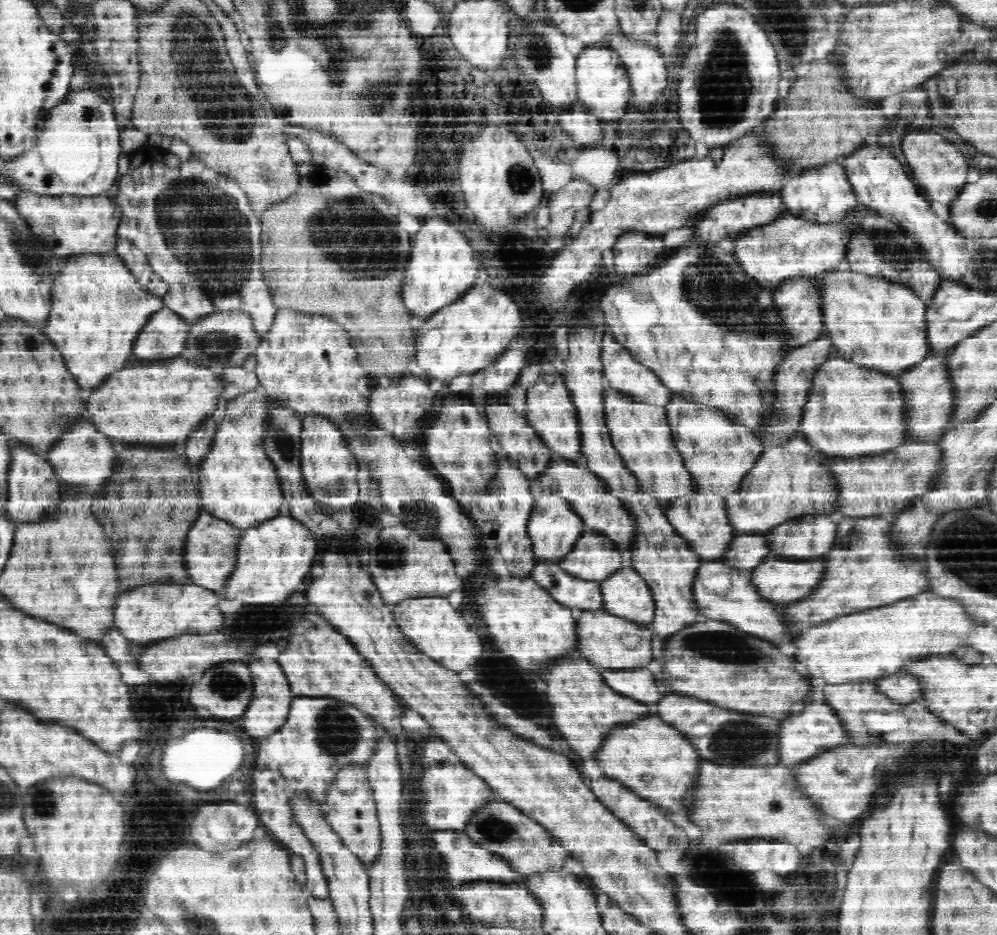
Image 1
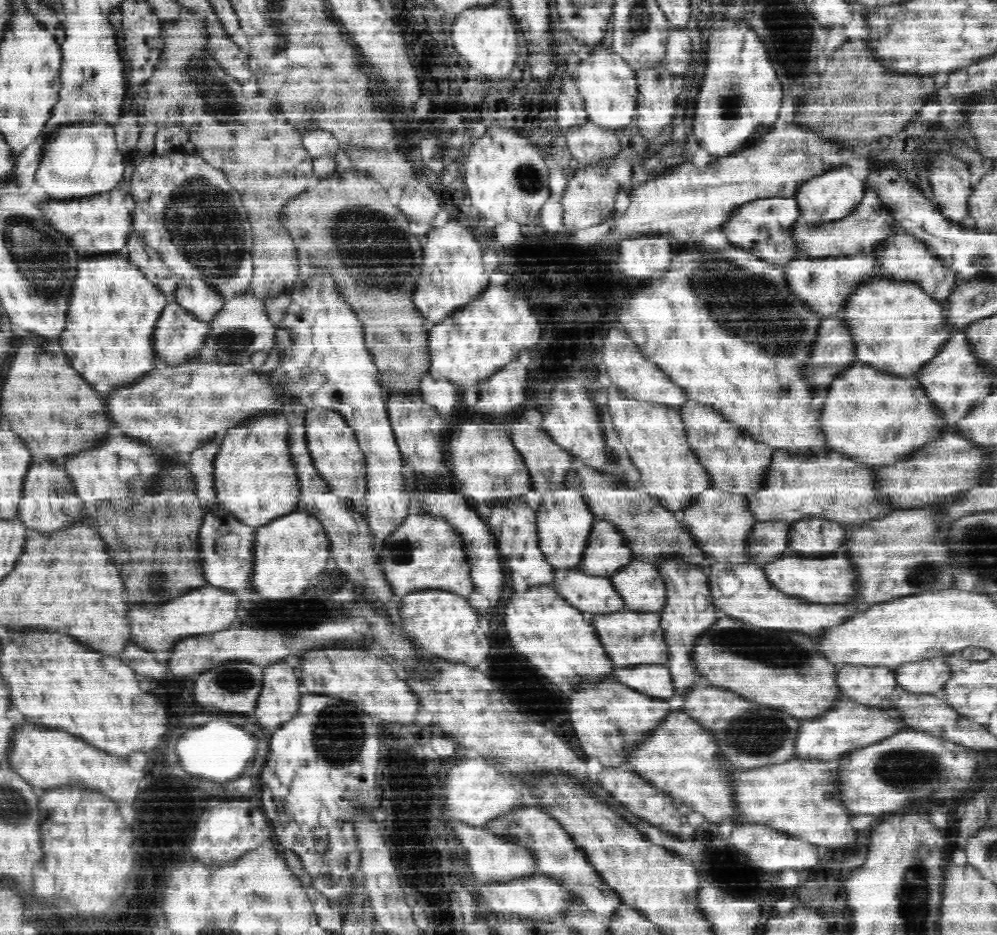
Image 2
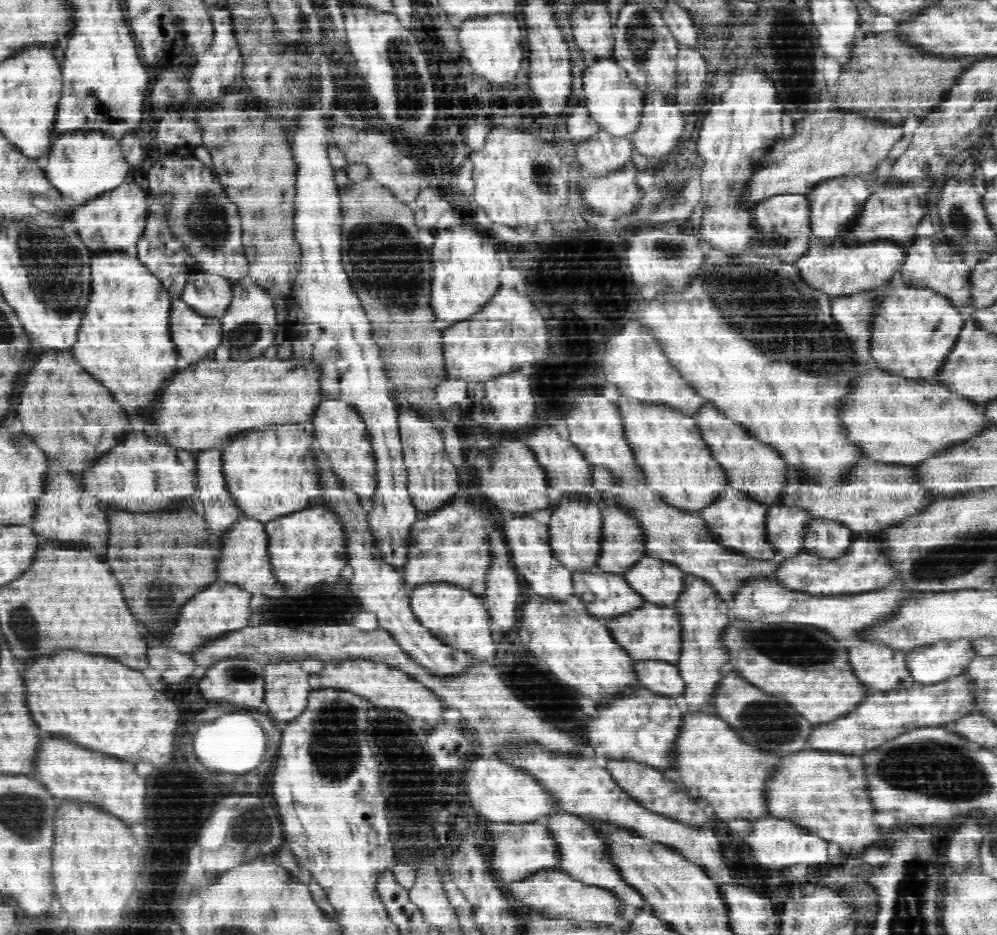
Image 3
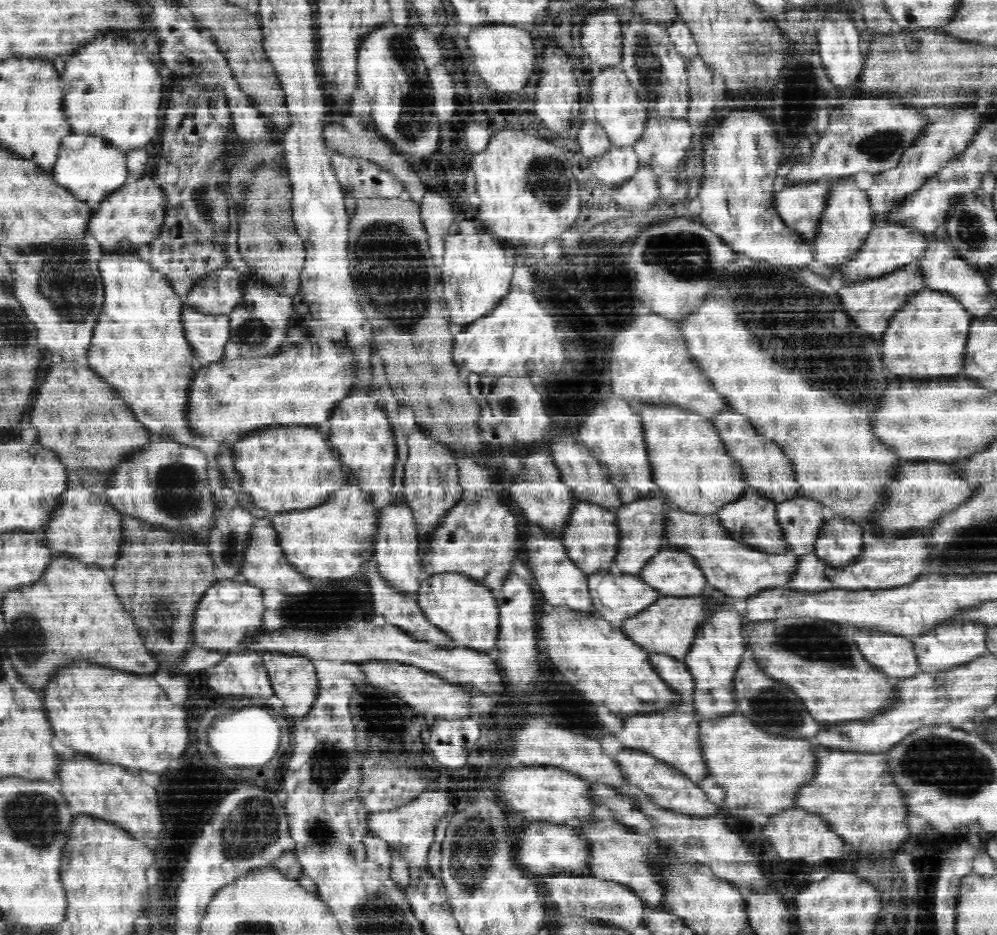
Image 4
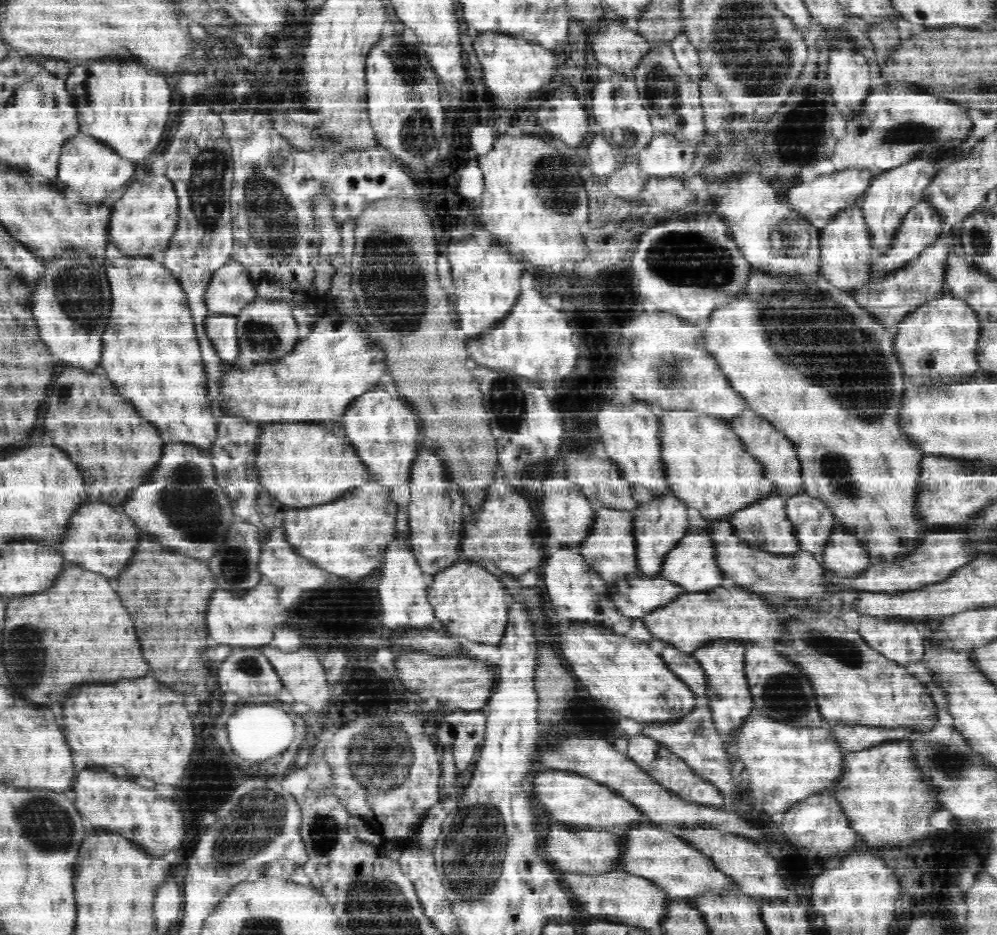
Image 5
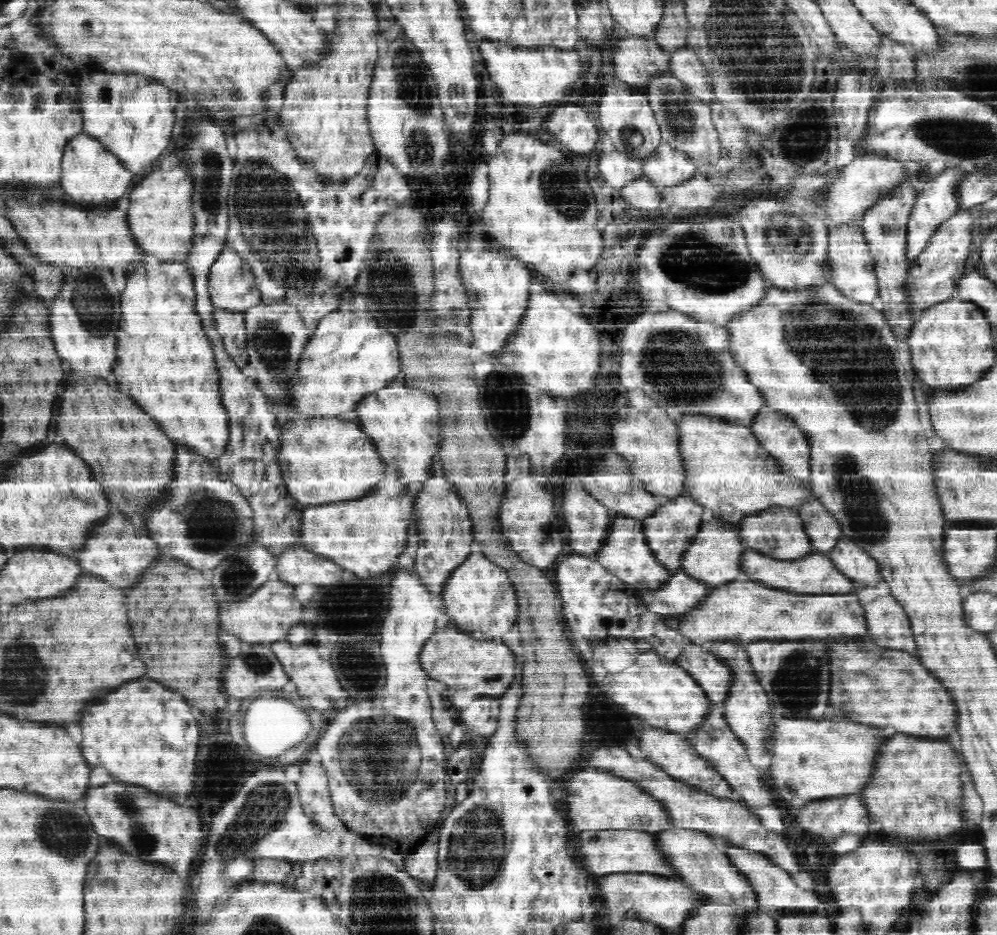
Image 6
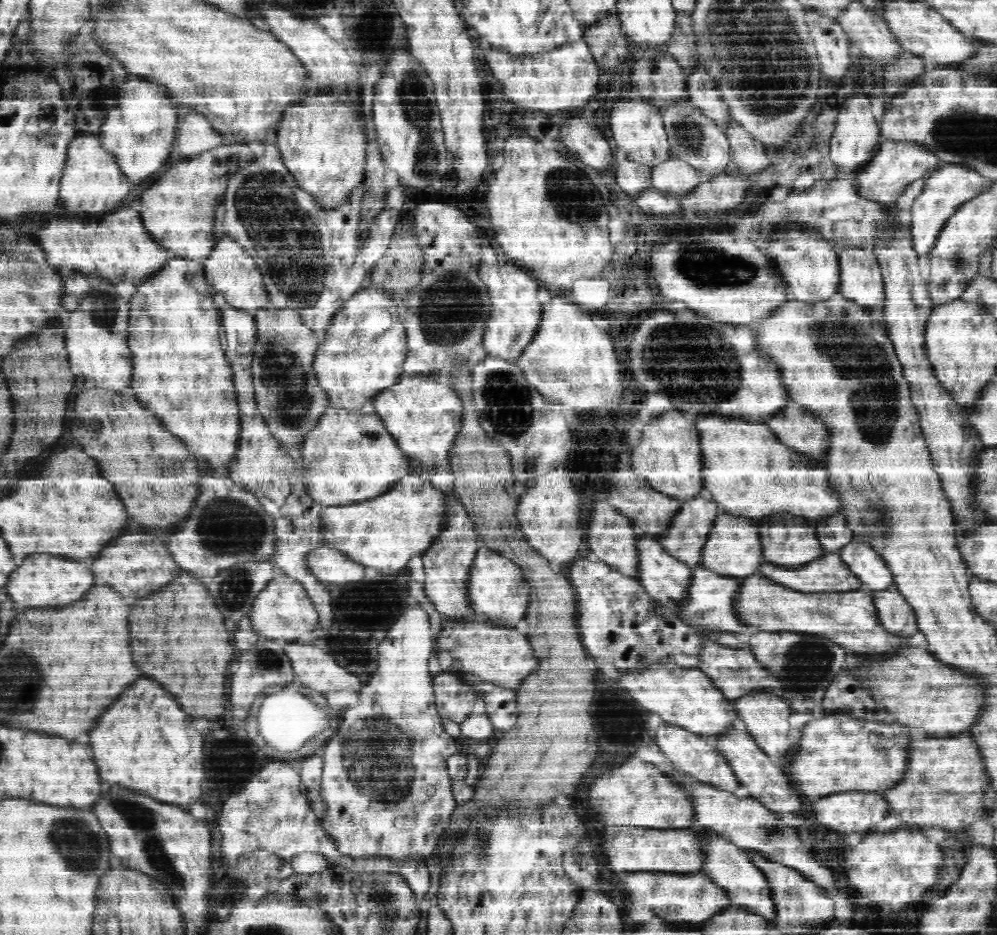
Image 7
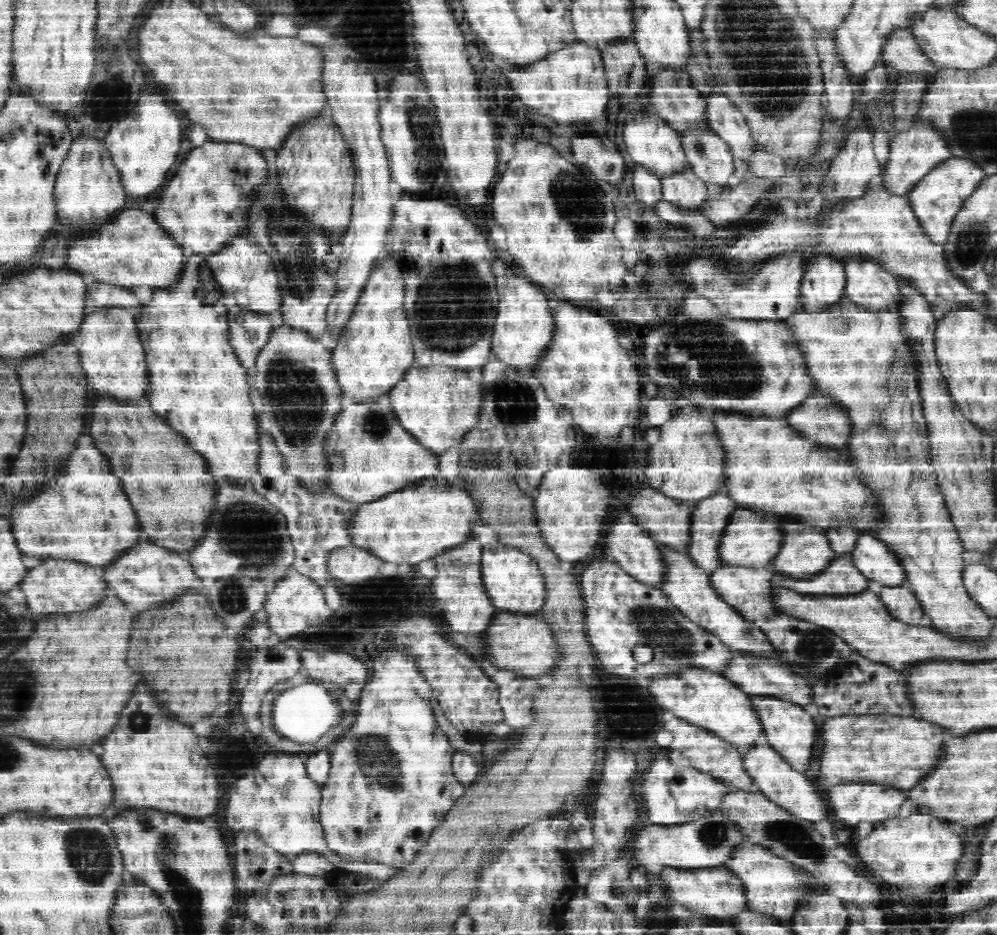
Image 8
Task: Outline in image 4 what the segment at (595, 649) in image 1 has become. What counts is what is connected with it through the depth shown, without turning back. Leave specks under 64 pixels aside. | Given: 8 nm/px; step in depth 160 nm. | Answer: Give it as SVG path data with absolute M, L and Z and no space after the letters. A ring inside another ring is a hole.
M664 596L654 604L640 612L639 615L626 619L621 628L625 633L651 653L666 652L670 656L684 660L691 651L700 629L707 620L713 619L722 605L732 605L736 599L732 597L712 599L712 596Z

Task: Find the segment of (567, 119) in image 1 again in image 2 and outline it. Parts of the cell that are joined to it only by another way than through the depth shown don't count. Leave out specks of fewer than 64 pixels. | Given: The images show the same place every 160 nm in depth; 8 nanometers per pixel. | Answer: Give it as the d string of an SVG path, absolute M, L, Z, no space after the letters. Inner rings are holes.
M584 124L568 132L568 148L580 164L594 164L594 160L610 160L618 156L622 144L614 130Z

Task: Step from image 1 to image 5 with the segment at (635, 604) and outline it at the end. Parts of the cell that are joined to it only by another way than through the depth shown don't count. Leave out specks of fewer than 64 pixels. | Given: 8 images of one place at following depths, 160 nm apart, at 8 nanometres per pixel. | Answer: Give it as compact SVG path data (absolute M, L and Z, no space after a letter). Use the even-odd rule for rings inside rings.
M709 523L705 528L692 530L674 548L674 551L670 552L660 576L680 584L688 593L711 591L723 583L729 582L728 576L725 575L723 568L719 565L719 554L715 549L716 537L714 537L712 526L713 524Z

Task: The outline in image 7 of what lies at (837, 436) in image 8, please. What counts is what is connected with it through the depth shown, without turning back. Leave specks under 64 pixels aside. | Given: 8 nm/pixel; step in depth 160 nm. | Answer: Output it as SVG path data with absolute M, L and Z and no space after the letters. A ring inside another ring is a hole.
M799 402L788 403L778 415L770 420L769 425L784 444L805 452L810 458L825 458L831 448L832 431L823 416L819 416L811 408L805 408Z

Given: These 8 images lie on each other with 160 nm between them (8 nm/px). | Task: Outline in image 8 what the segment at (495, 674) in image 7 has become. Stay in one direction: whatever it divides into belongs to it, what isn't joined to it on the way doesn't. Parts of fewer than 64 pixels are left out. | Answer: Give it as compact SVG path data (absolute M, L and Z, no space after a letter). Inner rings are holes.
M499 610L493 627L489 632L489 653L491 661L498 669L508 669L515 672L516 676L534 677L537 675L551 675L556 670L556 662L564 656L559 636L556 636L555 628L551 620L547 620L540 612L512 612Z

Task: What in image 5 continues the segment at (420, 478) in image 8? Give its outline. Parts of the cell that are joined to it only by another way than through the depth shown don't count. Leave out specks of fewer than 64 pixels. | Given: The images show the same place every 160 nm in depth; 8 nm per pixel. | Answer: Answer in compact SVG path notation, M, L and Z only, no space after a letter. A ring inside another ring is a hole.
M277 421L265 426L256 459L260 482L285 506L304 508L342 499L372 478L348 435L334 434L326 423Z

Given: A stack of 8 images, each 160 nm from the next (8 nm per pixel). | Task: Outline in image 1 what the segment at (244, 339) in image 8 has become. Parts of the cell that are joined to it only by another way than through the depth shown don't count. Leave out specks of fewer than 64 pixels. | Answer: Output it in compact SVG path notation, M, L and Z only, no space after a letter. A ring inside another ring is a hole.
M164 305L156 316L152 316L136 342L136 358L154 364L164 358L180 356L188 346L191 326L175 310Z

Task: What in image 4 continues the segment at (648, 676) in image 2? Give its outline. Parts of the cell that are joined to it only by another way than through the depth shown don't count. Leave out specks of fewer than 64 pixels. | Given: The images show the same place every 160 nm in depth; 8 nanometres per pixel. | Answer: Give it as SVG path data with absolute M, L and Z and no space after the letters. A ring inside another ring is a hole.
M653 652L651 661L660 676L664 676L664 680L682 694L684 702L693 699L692 694L696 688L695 678L684 660L670 656L666 652Z

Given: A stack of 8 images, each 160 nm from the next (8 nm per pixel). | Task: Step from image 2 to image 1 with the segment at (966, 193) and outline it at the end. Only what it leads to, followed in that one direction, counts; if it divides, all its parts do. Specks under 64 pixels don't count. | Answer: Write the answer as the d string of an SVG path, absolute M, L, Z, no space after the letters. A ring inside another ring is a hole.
M912 132L904 138L904 154L912 168L912 178L916 180L926 198L942 210L948 210L955 203L955 200L968 185L967 170L968 163L962 152L946 142L942 136L930 134L930 132ZM938 202L938 204L936 204Z

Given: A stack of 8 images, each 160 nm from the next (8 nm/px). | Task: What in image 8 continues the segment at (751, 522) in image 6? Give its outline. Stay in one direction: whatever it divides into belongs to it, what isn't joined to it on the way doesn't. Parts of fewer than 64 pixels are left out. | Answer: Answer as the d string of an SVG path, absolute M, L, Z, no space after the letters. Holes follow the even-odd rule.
M786 524L786 540L774 567L790 578L814 578L822 574L836 558L830 548L828 536L820 530L806 528L802 524Z

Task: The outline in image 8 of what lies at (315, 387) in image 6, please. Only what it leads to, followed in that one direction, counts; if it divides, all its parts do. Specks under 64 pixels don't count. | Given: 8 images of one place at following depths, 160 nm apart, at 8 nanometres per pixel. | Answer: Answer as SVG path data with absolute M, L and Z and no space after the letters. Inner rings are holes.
M394 255L384 256L371 272L346 332L333 350L333 365L336 367L340 386L344 394L352 397L354 402L368 402L389 393L404 378L407 370L416 365L410 321L405 309L406 291L403 268Z

